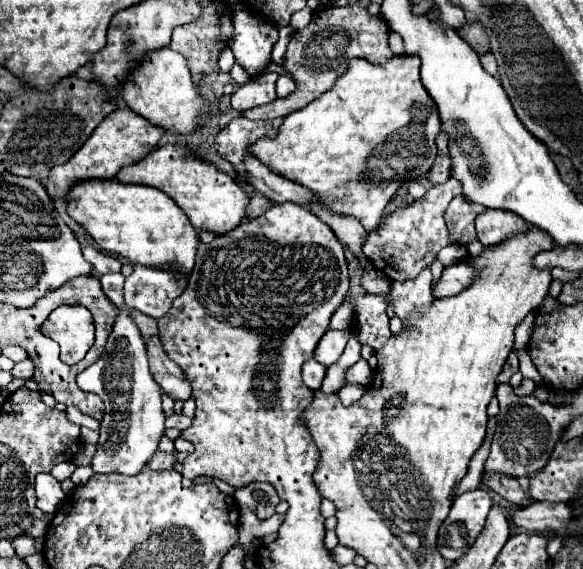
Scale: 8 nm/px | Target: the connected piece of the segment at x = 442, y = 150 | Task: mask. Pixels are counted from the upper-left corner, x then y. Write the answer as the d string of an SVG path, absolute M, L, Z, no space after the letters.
M440 133L438 139L436 139L436 145L438 145L438 157L428 173L428 179L438 185L438 183L444 183L448 177L450 177L450 155L448 155L448 135L446 133Z

